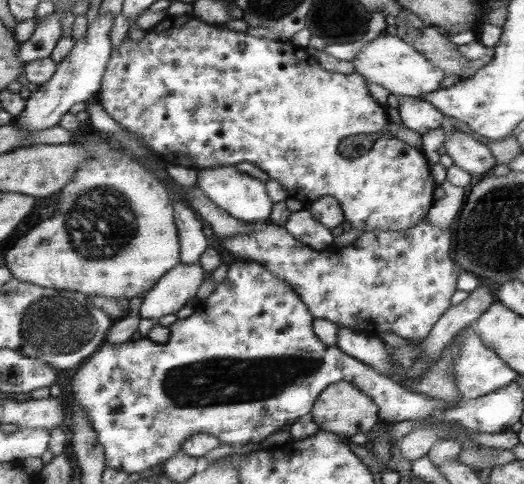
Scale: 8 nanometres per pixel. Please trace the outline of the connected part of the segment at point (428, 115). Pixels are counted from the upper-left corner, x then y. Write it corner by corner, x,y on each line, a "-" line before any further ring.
396,96
396,98
399,103
396,110
399,114
397,121
404,127
414,130
421,136
442,125
444,117
432,103
406,96

